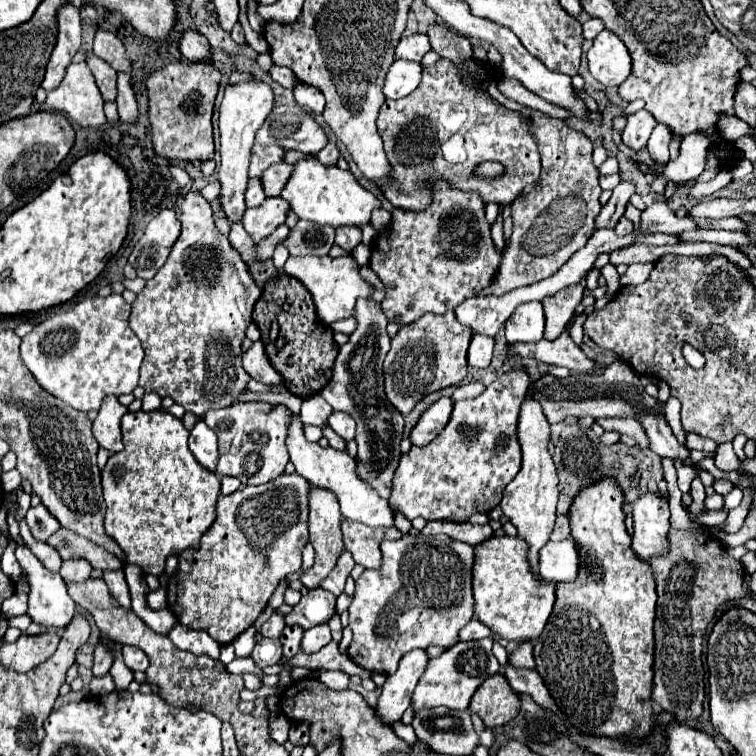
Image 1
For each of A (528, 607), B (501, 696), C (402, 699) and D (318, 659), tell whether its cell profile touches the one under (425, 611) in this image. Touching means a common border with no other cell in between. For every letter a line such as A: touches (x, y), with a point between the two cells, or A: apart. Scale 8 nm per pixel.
A: touches (471, 582)
B: apart
C: touches (402, 657)
D: touches (357, 664)

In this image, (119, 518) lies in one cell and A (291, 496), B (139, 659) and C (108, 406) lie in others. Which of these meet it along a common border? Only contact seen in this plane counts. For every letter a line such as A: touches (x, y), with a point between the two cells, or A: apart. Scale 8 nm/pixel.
A: touches (205, 532)
B: apart
C: touches (121, 434)

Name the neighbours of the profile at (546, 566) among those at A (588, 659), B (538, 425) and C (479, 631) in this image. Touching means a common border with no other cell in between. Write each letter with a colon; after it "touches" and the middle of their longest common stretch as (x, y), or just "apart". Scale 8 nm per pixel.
A: touches (579, 563)
B: touches (538, 556)
C: apart

